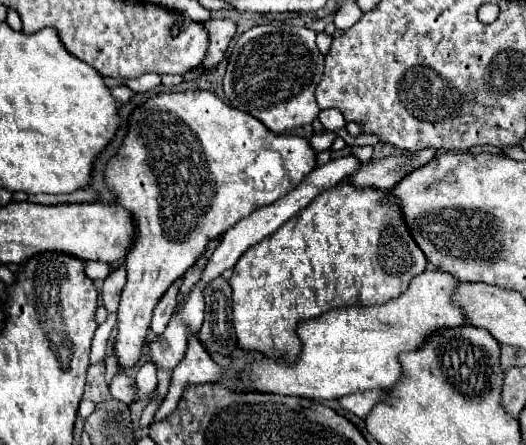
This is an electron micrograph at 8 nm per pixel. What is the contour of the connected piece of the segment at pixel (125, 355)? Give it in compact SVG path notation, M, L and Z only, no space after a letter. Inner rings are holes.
M210 90L156 94L130 112L126 126L128 132L116 156L104 168L104 182L114 196L114 204L128 210L134 224L134 240L124 260L128 282L118 308L118 338L114 346L120 366L132 366L140 360L154 306L170 284L200 258L208 240L224 234L256 208L286 196L290 192L290 170L292 188L296 188L316 164L316 152L310 148L310 142L300 136L272 134L260 120L226 106Z

